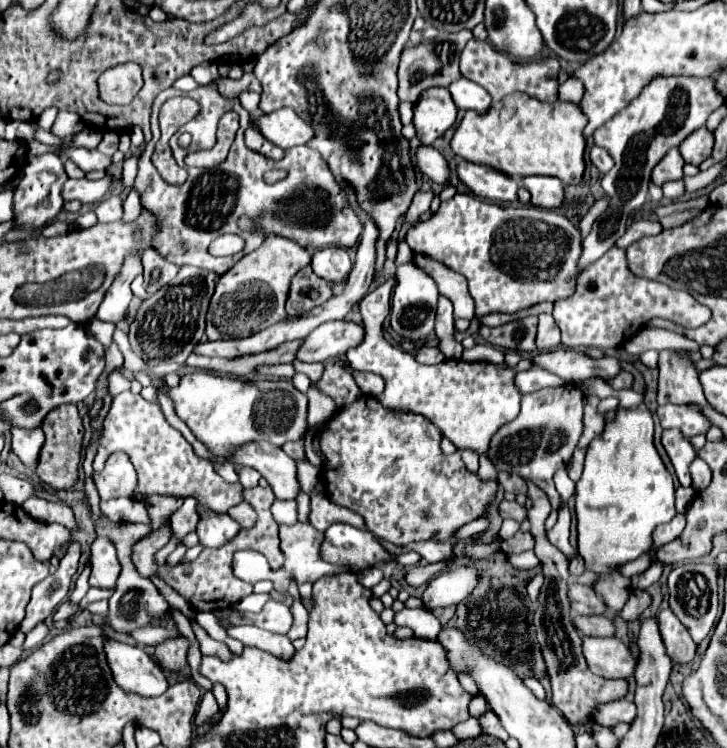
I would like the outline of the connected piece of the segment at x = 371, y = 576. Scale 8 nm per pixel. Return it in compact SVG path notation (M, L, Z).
M374 566L374 568L370 568L358 574L358 579L360 583L371 589L373 586L377 585L380 581L383 580L383 573L380 567Z

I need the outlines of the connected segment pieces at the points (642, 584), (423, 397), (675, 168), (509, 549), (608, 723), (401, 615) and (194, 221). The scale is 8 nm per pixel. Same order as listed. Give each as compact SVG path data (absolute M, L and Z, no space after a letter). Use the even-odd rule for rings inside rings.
M656 560L644 574L632 578L632 586L634 586L634 588L642 588L642 590L646 590L646 586L652 586L654 582L658 582L662 570L664 570L664 562Z
M395 278L370 290L360 300L360 314L366 330L364 342L348 350L346 358L354 372L374 372L386 382L386 390L378 400L392 410L410 410L424 414L440 432L454 442L458 450L470 448L478 454L488 450L488 442L496 430L516 418L520 412L520 390L516 388L516 372L506 364L494 362L464 362L464 360L444 360L436 366L418 364L408 352L386 342L382 336L382 322L390 312L390 292L396 285Z
M672 148L672 150L656 164L656 168L652 170L652 182L654 182L656 186L664 186L664 184L670 182L670 180L682 180L682 178L684 178L682 166L684 166L684 160L682 160L678 148Z
M516 532L516 536L512 536L510 540L504 540L504 542L500 544L500 548L502 548L508 556L512 556L512 554L522 554L522 552L526 552L526 550L532 550L532 546L534 546L534 538L532 538L530 532Z
M620 698L616 702L606 702L604 706L596 706L596 714L592 714L592 722L602 724L612 730L612 727L619 723L630 724L634 716L636 716L634 702Z
M404 608L402 612L398 612L394 618L394 624L412 628L414 636L418 638L436 638L438 632L442 630L434 614L424 612L424 610L412 610L412 608Z
M216 84L200 86L192 90L190 94L184 94L180 90L168 88L160 92L152 104L152 134L154 138L146 144L144 152L140 154L138 160L138 174L134 180L134 188L140 192L140 202L142 208L148 210L156 218L156 232L152 236L152 248L164 254L164 258L172 264L178 266L196 266L204 270L212 270L218 276L228 272L246 252L256 250L264 238L262 234L250 234L250 232L240 232L236 226L236 220L246 214L250 218L256 218L262 222L264 230L274 232L282 238L288 238L296 242L298 246L304 246L306 250L314 252L326 246L340 246L340 248L350 248L358 242L358 236L362 234L360 220L356 212L350 206L350 200L346 198L346 188L334 180L330 174L326 162L320 158L318 152L306 148L306 146L296 146L292 148L292 156L284 156L282 162L268 160L266 156L252 152L244 146L244 130L248 128L248 112L240 106L238 98L236 100L226 100L218 94ZM174 96L190 96L200 104L200 114L192 118L190 122L184 124L184 132L192 134L192 144L188 148L178 146L178 136L182 134L182 128L170 138L170 148L178 164L188 172L188 180L182 186L170 186L162 182L160 174L156 172L152 164L152 152L154 144L160 138L160 128L158 128L158 112L162 104L168 98ZM234 110L240 114L240 128L236 132L234 144L226 156L226 160L214 168L190 168L184 164L184 154L186 152L196 152L196 150L210 150L216 142L216 124L218 118L226 112ZM274 168L284 168L288 176L274 184L268 186L262 180L262 174L266 170ZM338 224L340 224L340 236L338 236ZM222 234L238 234L244 238L244 250L234 254L232 258L216 258L208 254L208 246L212 240L216 240Z

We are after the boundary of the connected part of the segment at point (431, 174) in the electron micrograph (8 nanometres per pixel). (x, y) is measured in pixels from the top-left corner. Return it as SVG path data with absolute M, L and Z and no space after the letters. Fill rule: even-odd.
M418 146L416 152L416 168L426 174L436 184L448 182L448 162L446 158L432 146Z

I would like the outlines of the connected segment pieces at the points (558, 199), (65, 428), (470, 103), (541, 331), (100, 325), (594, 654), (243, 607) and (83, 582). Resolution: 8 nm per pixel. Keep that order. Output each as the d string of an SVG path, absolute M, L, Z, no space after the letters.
M522 178L522 188L532 194L532 204L542 208L558 208L564 200L564 184L558 178Z
M62 404L56 410L48 412L48 418L44 418L42 426L44 430L44 446L40 450L40 458L36 464L36 474L42 482L50 484L56 490L70 488L78 480L78 456L80 456L80 442L82 442L82 418L76 410L76 404Z
M458 78L456 82L452 82L452 86L448 86L448 90L450 90L456 106L462 110L476 110L476 112L484 114L492 102L488 92L482 86L470 82L468 78Z
M540 314L538 316L538 334L536 334L536 348L540 352L548 352L560 346L560 330L550 314Z
M90 318L90 320L86 322L86 326L88 326L88 330L90 330L104 346L108 346L108 344L112 342L114 324L106 324L106 322L98 322L96 318Z
M582 636L582 652L588 668L602 678L628 678L634 674L636 656L618 638Z
M250 594L250 596L246 596L240 604L236 604L236 608L238 608L240 612L260 612L268 598L270 598L268 594Z
M88 561L84 565L84 569L79 575L76 586L73 592L69 596L69 601L74 604L79 604L82 598L88 592L90 585L89 585L89 576L91 573L91 563Z

